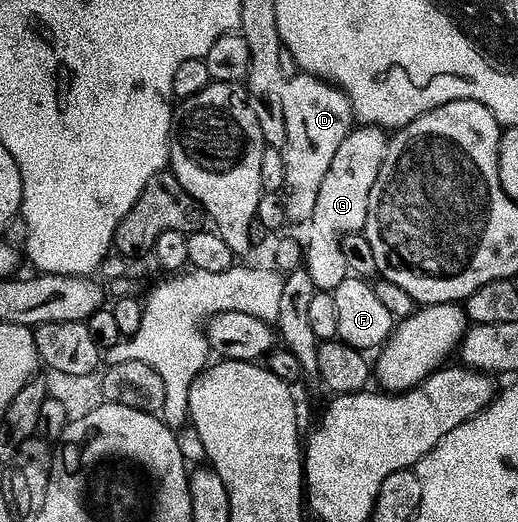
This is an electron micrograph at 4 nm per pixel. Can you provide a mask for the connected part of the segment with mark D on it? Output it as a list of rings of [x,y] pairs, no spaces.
[[[296,73],[282,89],[282,109],[286,113],[286,145],[282,149],[286,169],[286,185],[282,192],[284,208],[293,224],[311,224],[318,192],[342,141],[354,129],[352,102],[339,87],[317,79],[315,75]]]

